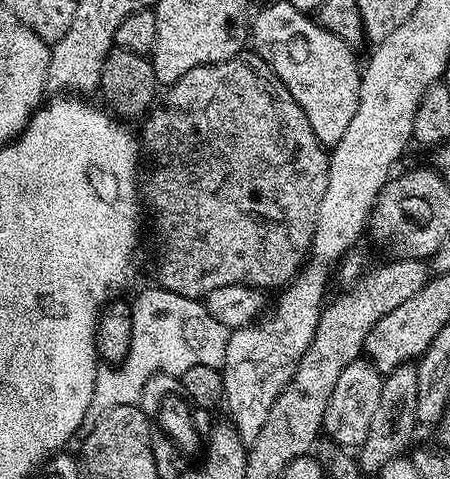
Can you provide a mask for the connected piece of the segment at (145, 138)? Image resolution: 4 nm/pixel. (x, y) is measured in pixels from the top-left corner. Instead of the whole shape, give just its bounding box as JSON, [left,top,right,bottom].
[140,51,330,299]

